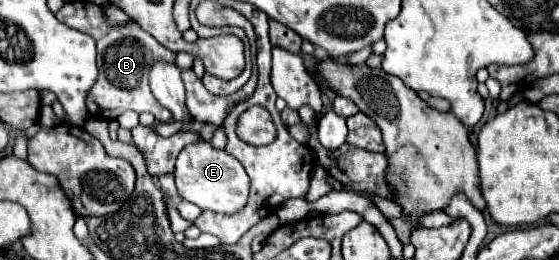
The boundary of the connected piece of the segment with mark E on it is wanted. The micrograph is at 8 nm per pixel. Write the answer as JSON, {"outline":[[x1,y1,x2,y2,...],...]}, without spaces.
{"outline":[[200,138,196,142,198,144,188,144,178,154,176,170,174,170,178,194,184,200,200,206,202,210,212,210,222,214,240,212,248,204,248,194,250,194,250,178,246,170,234,156,214,148,208,140]]}

